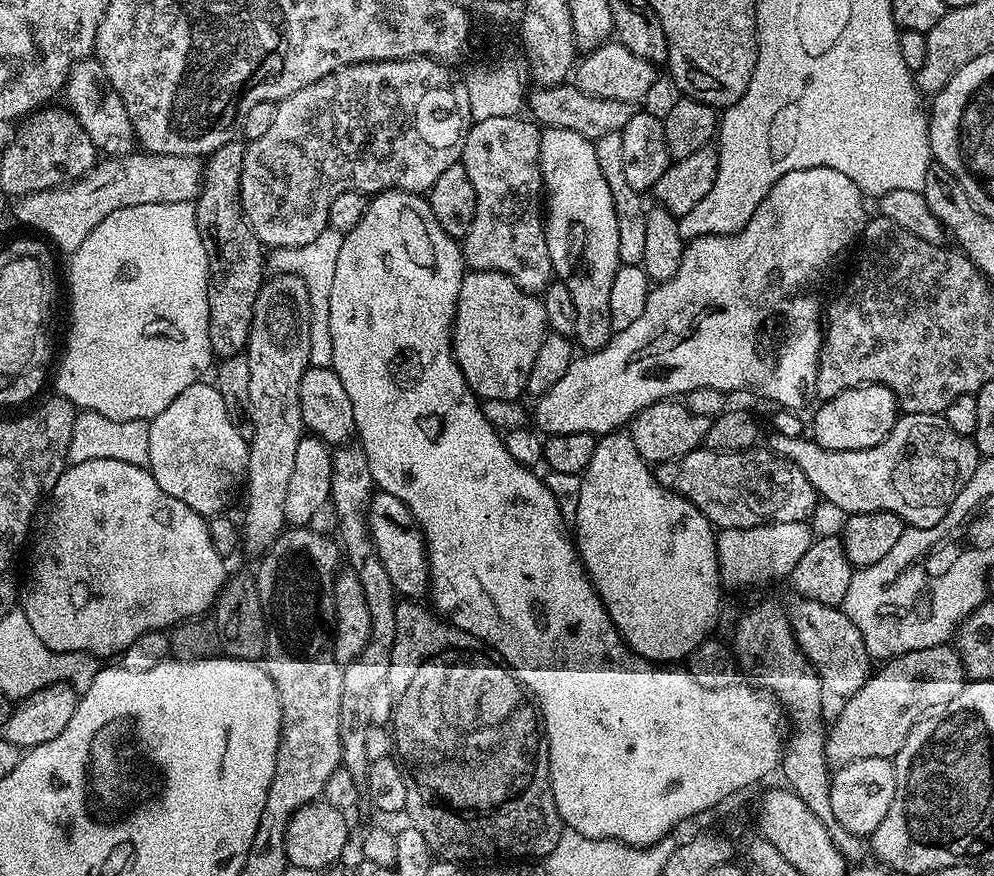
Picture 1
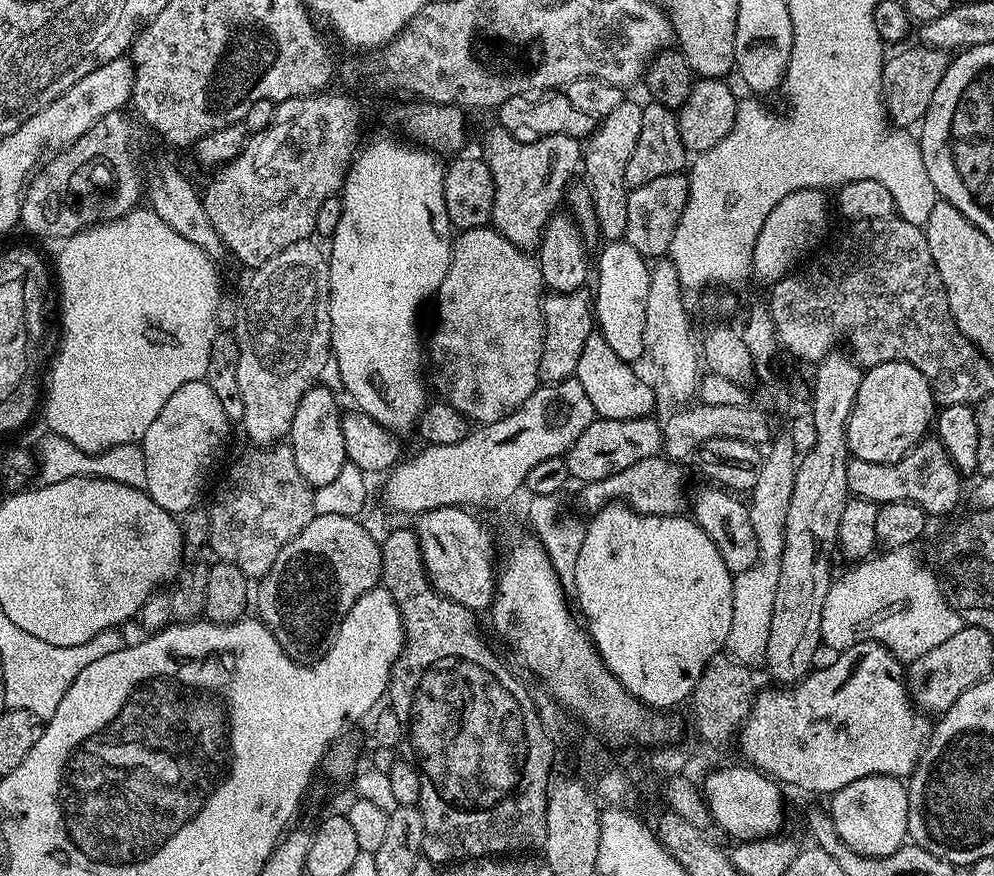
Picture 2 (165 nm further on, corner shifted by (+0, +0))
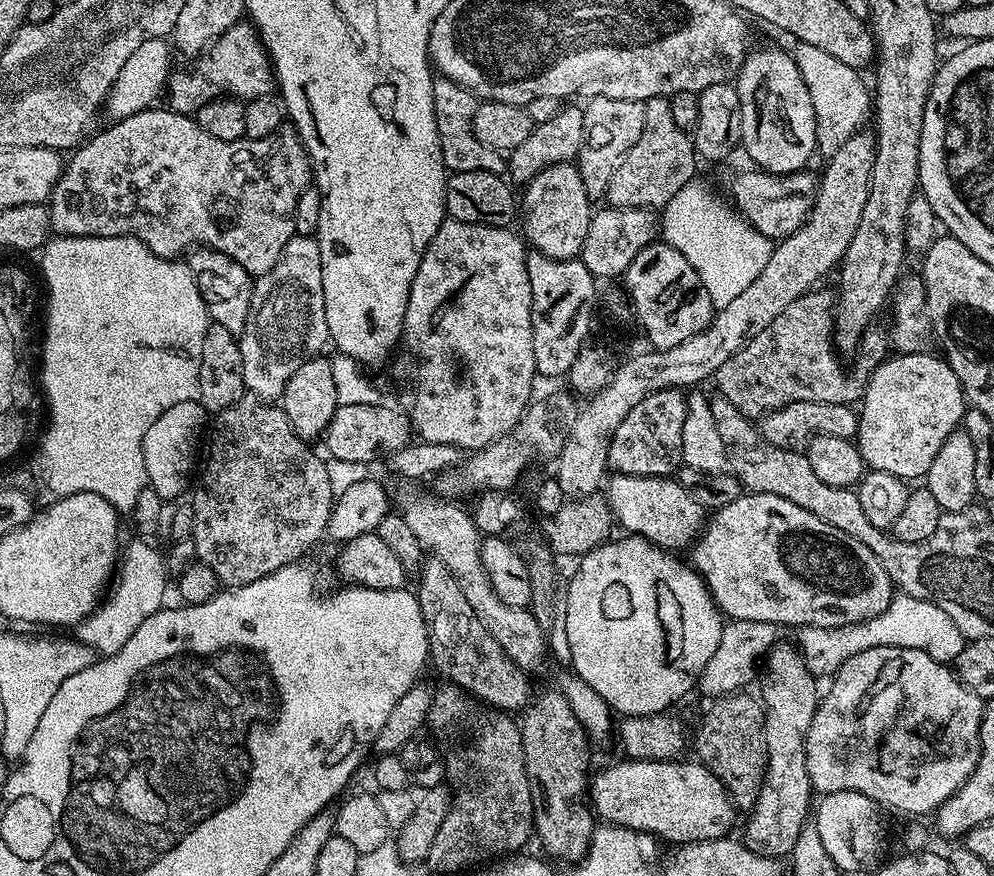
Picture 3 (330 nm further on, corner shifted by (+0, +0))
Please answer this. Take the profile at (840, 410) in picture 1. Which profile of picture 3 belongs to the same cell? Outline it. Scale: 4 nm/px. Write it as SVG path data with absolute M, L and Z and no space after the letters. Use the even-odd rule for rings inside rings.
M930 353L892 354L871 369L858 404L854 437L871 471L894 474L905 482L927 477L942 442L961 427L966 411L964 388L947 359Z

